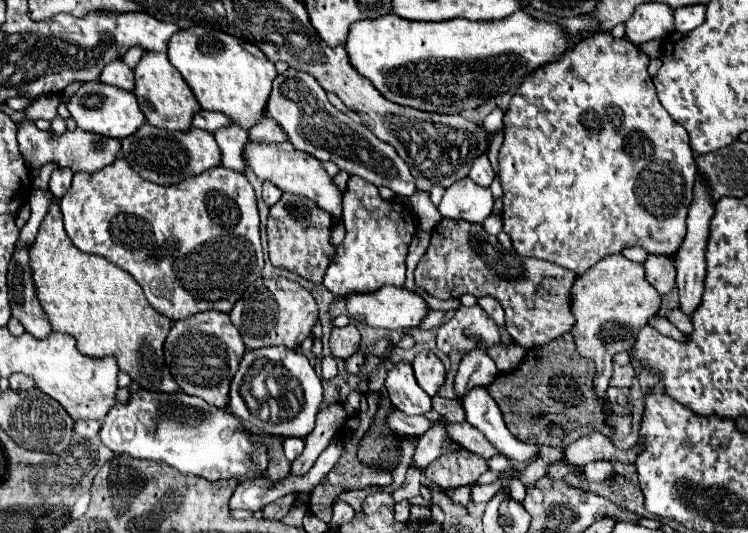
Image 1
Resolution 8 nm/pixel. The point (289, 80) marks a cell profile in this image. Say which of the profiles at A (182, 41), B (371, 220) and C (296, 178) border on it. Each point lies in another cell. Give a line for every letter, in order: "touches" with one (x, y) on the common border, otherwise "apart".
A: touches (269, 95)
B: touches (364, 179)
C: touches (305, 151)

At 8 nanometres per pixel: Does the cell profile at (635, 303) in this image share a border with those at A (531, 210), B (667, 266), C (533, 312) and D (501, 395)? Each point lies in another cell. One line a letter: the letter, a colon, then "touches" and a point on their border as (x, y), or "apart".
A: touches (597, 261)
B: touches (648, 281)
C: touches (570, 304)
D: touches (585, 358)

